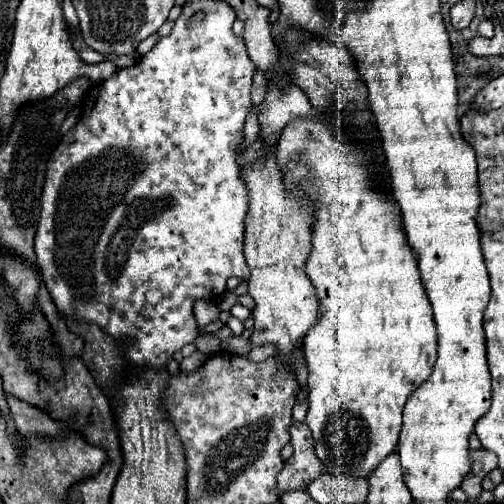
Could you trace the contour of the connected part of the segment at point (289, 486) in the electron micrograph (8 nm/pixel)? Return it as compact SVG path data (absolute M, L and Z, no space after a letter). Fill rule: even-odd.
M293 422L289 432L295 452L277 476L279 494L283 494L285 490L305 490L309 482L313 482L319 474L325 472L325 468L315 456L311 430L307 430L305 422Z

